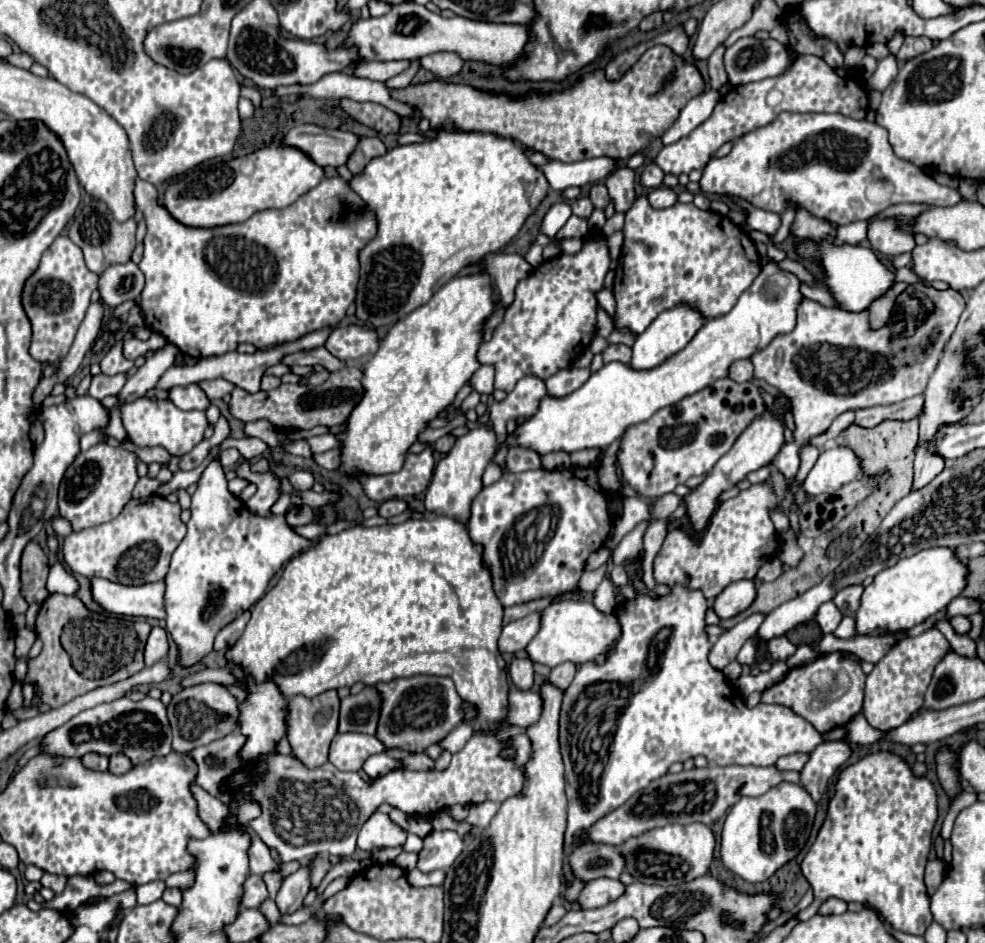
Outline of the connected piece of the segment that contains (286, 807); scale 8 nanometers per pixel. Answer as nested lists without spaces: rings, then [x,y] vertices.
[[[524,728],[514,738],[512,746],[516,748],[516,758],[504,760],[504,758],[500,758],[502,746],[498,744],[496,738],[474,734],[468,740],[468,744],[458,754],[452,756],[452,762],[450,762],[448,770],[444,770],[444,772],[438,772],[438,770],[412,772],[406,768],[398,768],[384,776],[374,778],[370,784],[368,784],[368,780],[362,780],[362,776],[358,772],[342,772],[330,762],[312,770],[312,768],[306,768],[302,762],[298,762],[294,756],[284,756],[284,754],[272,752],[270,756],[262,756],[262,760],[258,760],[258,764],[262,764],[262,776],[258,776],[258,780],[254,780],[254,784],[250,786],[250,798],[262,808],[260,816],[250,820],[250,828],[262,838],[262,842],[266,846],[276,848],[280,852],[280,860],[284,860],[284,862],[304,860],[306,856],[312,856],[312,854],[336,854],[336,856],[348,858],[356,850],[356,838],[358,838],[362,824],[384,802],[400,808],[402,812],[406,812],[410,816],[414,816],[414,814],[418,816],[418,814],[436,814],[442,808],[454,806],[454,804],[472,806],[472,804],[480,804],[486,800],[502,804],[502,800],[508,800],[510,796],[520,794],[522,784],[524,784],[522,768],[526,766],[526,760],[530,760],[530,738],[526,736]]]

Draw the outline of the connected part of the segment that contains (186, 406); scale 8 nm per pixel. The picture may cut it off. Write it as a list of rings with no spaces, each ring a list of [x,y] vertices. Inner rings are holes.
[[[188,384],[182,388],[170,390],[170,400],[182,410],[206,410],[210,406],[208,396],[198,384]]]

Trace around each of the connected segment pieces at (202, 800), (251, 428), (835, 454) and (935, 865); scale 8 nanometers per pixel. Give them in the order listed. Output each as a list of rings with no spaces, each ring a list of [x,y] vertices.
[[[198,784],[192,786],[192,794],[198,800],[198,810],[200,810],[200,818],[210,826],[210,830],[220,832],[226,826],[226,820],[230,818],[230,810],[226,808],[226,804],[222,804],[218,798],[210,796],[204,788],[200,788]]]
[[[258,420],[258,422],[248,422],[246,424],[246,434],[252,438],[260,438],[264,440],[270,448],[278,448],[278,440],[276,440],[276,430],[270,422],[266,420]]]
[[[836,446],[824,450],[804,480],[804,488],[810,496],[824,492],[836,492],[840,486],[862,476],[860,460],[848,446]]]
[[[942,858],[928,860],[926,874],[924,874],[924,882],[926,882],[926,888],[928,888],[928,896],[932,896],[936,892],[936,888],[940,886],[940,882],[944,878],[944,870],[946,870],[946,862]]]

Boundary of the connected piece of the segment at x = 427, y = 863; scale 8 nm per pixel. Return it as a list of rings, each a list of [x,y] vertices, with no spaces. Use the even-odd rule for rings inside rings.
[[[452,830],[430,832],[424,838],[424,848],[418,852],[418,870],[428,874],[434,870],[450,868],[452,862],[462,852],[462,848],[464,848],[462,836],[458,836]]]

